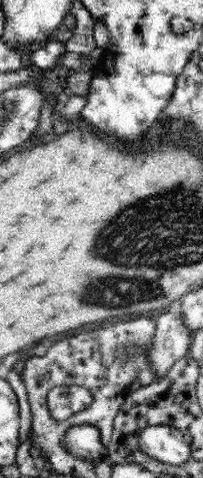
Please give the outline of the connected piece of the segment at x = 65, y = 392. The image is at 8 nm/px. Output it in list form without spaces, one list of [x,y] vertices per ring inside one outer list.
[[[77,385],[53,387],[49,391],[47,402],[49,414],[54,419],[62,421],[88,407],[92,403],[92,394]]]

